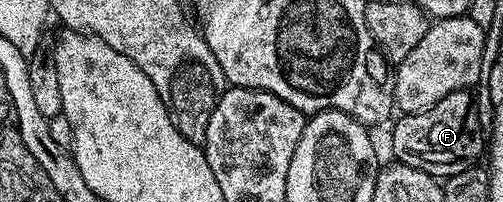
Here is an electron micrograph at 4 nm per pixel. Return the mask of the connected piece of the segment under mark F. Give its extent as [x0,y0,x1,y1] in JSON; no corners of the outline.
[391,90,485,180]

